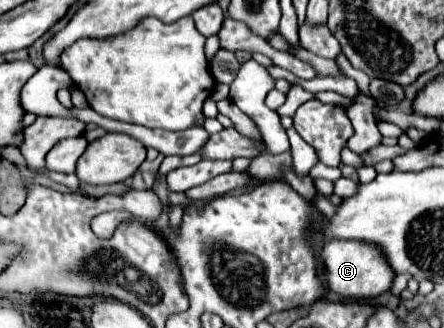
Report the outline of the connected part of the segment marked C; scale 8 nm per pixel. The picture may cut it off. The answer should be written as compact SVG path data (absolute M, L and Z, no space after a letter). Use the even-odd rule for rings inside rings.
M352 240L328 242L320 252L320 262L324 264L324 278L328 290L350 300L366 300L380 296L388 292L394 278L392 268L384 264L384 256L380 256L376 248L368 248L366 244L356 244Z

